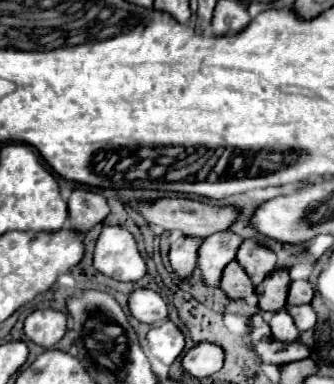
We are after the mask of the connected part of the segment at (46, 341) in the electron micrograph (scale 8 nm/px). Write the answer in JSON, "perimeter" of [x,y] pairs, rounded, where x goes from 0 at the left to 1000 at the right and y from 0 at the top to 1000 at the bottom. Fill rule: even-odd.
{"perimeter":[[[165,805],[99,810],[75,831],[75,872],[99,893],[147,909],[159,904],[201,862],[201,820]]]}

